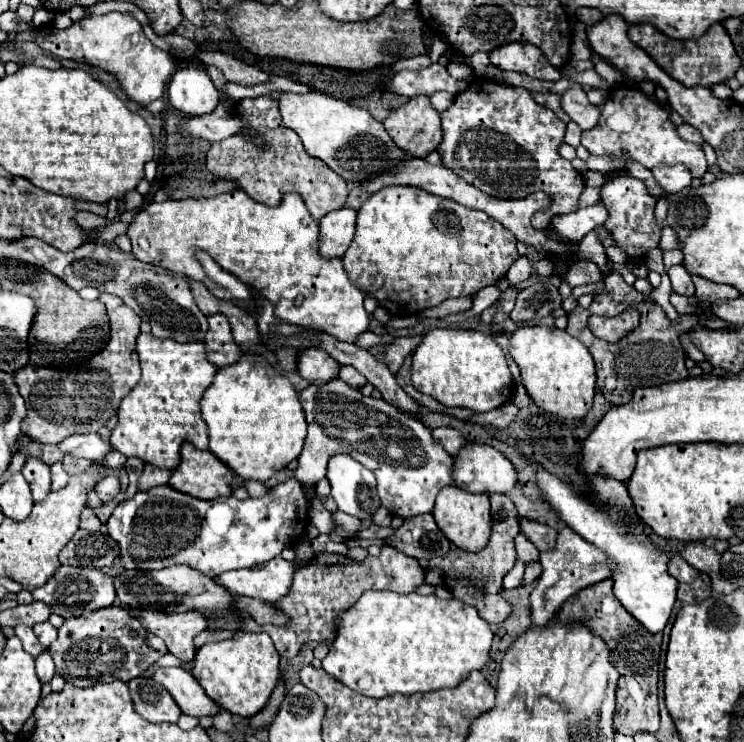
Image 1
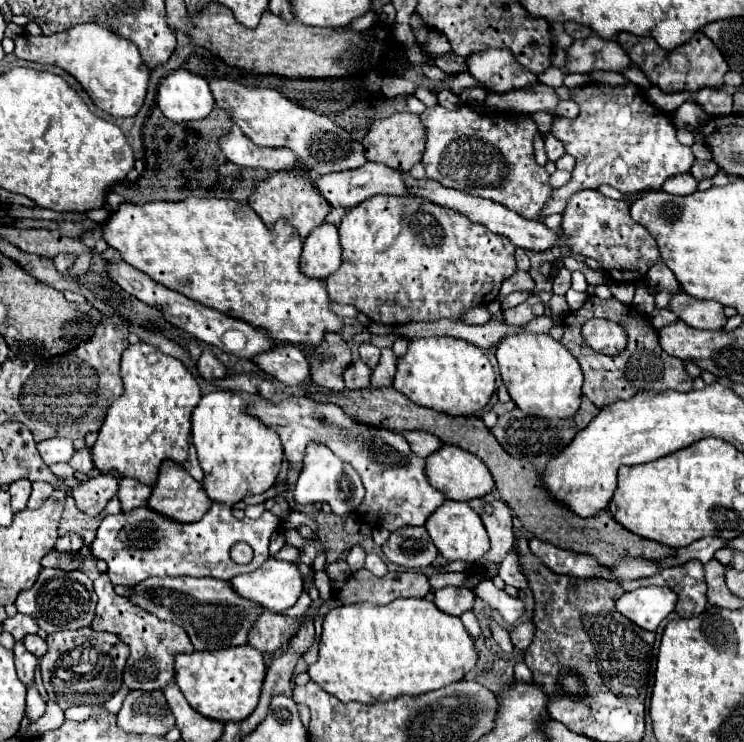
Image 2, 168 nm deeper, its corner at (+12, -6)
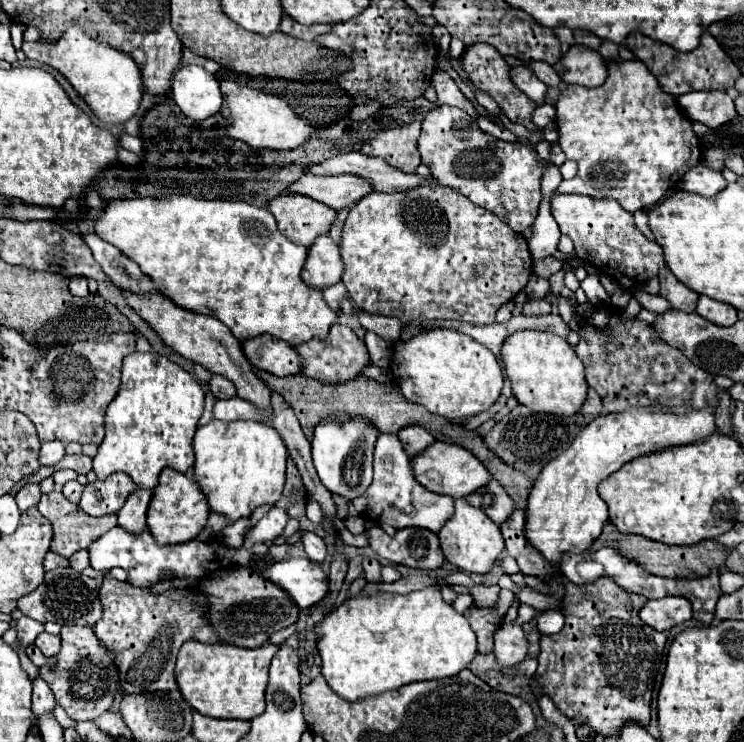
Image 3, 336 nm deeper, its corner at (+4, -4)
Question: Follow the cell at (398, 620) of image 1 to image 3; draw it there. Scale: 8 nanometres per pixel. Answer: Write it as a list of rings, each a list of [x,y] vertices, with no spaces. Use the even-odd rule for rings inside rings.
[[[426,586],[422,590],[414,590],[410,594],[390,594],[390,592],[382,592],[382,594],[376,594],[376,596],[354,596],[346,602],[342,602],[338,608],[330,610],[316,626],[316,646],[318,646],[318,652],[322,656],[322,676],[326,678],[328,686],[344,700],[350,700],[350,702],[356,702],[356,700],[364,700],[366,696],[372,696],[372,694],[380,694],[380,692],[388,692],[388,690],[396,690],[400,688],[402,684],[412,684],[412,682],[418,682],[418,680],[438,680],[438,678],[448,678],[448,676],[456,676],[460,670],[464,670],[472,658],[476,656],[476,634],[468,622],[468,618],[464,614],[458,614],[450,604],[446,604],[442,600],[442,594],[438,590],[438,586]]]

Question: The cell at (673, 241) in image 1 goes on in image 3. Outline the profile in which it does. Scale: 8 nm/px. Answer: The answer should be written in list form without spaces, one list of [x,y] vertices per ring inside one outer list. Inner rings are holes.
[[[664,268],[660,274],[660,296],[666,298],[670,302],[672,308],[682,310],[682,312],[694,312],[696,310],[696,302],[700,298],[698,292],[686,288],[682,282],[676,280],[676,276]]]

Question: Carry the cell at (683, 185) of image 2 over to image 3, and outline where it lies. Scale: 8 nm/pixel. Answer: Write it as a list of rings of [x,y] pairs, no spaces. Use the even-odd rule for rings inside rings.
[[[702,164],[694,166],[688,170],[688,174],[684,174],[684,190],[694,192],[694,194],[702,194],[702,196],[714,196],[720,190],[724,190],[728,186],[728,182],[724,180],[722,172],[706,168]]]

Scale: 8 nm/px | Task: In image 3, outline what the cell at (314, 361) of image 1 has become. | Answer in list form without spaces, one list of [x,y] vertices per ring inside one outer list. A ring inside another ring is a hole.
[[[258,336],[244,340],[240,346],[248,362],[260,370],[266,370],[276,376],[290,376],[300,372],[298,352],[284,342],[278,342],[276,338]]]

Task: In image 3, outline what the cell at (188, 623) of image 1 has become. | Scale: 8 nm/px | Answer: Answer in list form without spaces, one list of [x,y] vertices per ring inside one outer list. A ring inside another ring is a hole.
[[[110,572],[104,574],[102,586],[98,590],[100,602],[102,602],[102,618],[96,622],[94,632],[108,646],[116,658],[116,668],[120,676],[120,686],[126,694],[144,694],[144,692],[158,692],[158,690],[172,690],[176,688],[176,678],[174,678],[174,664],[176,664],[176,654],[180,646],[188,640],[200,640],[200,642],[210,642],[216,644],[220,638],[216,638],[216,632],[208,622],[204,622],[204,598],[196,598],[192,590],[188,588],[172,588],[162,594],[152,594],[148,592],[150,588],[136,588],[128,586],[128,582],[116,580]]]

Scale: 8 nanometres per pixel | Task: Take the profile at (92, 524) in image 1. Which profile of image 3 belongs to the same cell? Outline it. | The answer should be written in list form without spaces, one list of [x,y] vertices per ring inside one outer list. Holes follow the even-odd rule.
[[[80,550],[80,552],[72,554],[72,558],[70,558],[70,568],[76,570],[76,572],[82,572],[84,568],[88,568],[88,552],[86,552],[86,550]]]

